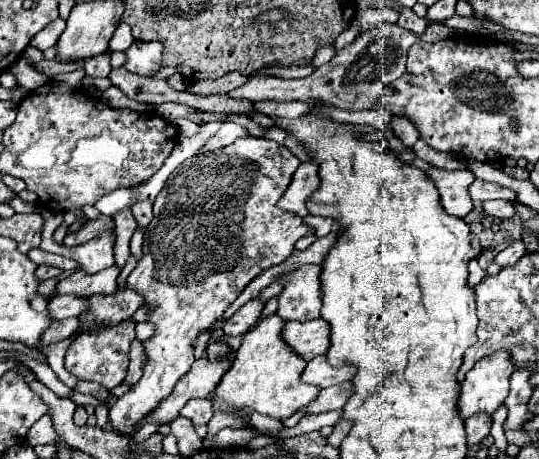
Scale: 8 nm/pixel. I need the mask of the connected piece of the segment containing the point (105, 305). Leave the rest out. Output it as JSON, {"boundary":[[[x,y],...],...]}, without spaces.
{"boundary":[[[131,289],[115,291],[113,295],[93,295],[89,297],[89,311],[85,311],[85,315],[79,315],[81,331],[77,333],[93,331],[95,327],[117,325],[129,319],[129,315],[133,315],[141,303],[141,295]]]}

